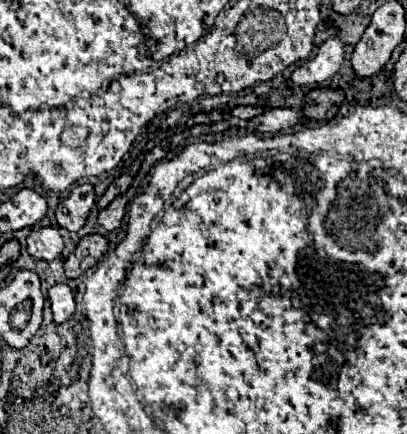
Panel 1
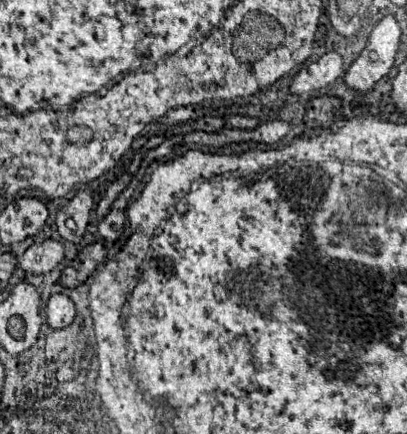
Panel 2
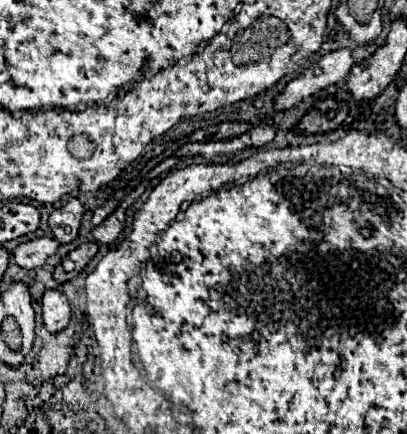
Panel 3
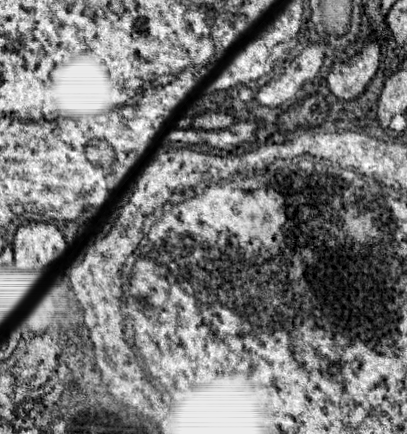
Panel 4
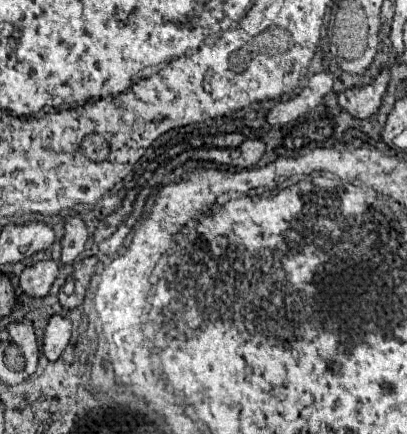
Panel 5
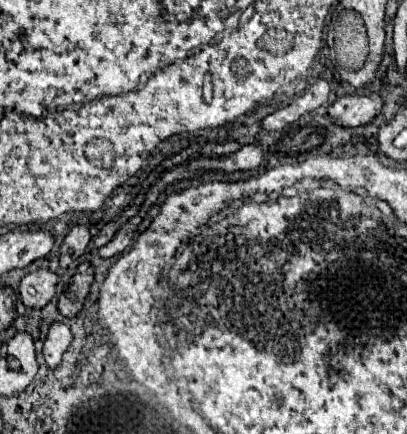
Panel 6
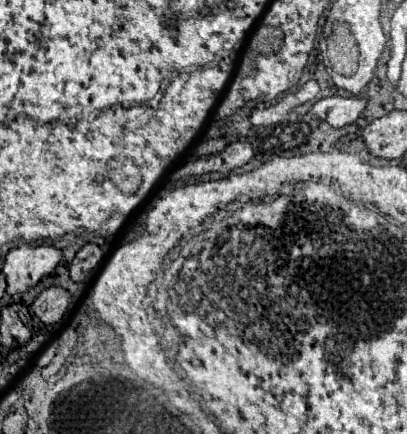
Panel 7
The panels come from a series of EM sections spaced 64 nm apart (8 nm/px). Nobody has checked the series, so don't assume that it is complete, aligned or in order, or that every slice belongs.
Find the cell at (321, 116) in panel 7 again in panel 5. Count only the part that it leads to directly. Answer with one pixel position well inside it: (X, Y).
(365, 102)

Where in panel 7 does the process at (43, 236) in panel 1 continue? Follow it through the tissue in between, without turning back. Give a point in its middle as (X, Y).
(52, 306)

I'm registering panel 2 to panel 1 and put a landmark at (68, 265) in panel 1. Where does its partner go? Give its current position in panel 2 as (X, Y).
(67, 270)

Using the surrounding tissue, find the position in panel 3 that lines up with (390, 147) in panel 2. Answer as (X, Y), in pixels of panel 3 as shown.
(391, 152)

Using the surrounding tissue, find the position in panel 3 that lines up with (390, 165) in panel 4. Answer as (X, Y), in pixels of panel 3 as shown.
(395, 175)

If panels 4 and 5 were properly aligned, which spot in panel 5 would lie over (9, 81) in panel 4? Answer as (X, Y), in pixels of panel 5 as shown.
(2, 75)

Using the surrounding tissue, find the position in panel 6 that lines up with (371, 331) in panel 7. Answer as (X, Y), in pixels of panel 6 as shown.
(376, 337)

